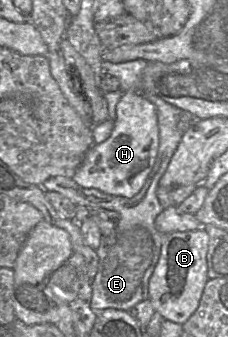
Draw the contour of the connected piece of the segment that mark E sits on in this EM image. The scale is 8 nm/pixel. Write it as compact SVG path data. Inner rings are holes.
M141 91L140 93L156 107L159 127L159 148L153 169L144 186L135 196L127 198L107 194L96 188L84 188L77 184L72 178L63 176L51 177L41 185L45 191L55 191L64 197L67 197L76 206L83 205L90 210L104 208L107 210L113 210L120 215L116 229L110 235L102 236L100 245L96 250L99 264L96 276L92 281L91 298L91 308L95 312L100 312L105 309L130 311L137 303L149 299L149 280L159 260L161 246L165 236L164 233L161 233L155 227L155 220L164 209L157 198L157 189L159 187L159 182L184 134L184 132L181 132L178 129L178 121L180 120L181 113L186 110L179 109L158 96L155 99L151 97L148 92Z

